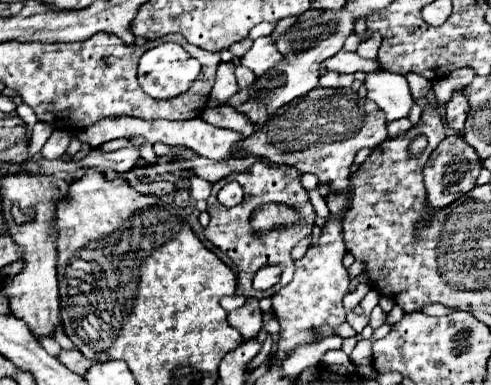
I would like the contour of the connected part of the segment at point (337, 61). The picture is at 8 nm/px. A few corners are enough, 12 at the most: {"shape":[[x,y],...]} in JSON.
{"shape":[[338,51],[320,63],[320,75],[328,71],[356,73],[382,69],[378,61],[358,53]]}

